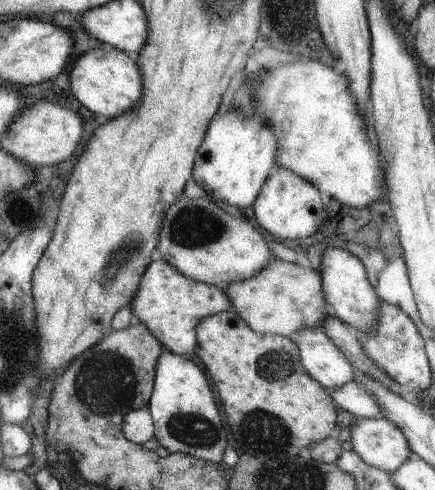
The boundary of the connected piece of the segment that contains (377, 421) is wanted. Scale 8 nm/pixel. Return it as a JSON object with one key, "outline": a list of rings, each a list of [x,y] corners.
{"outline":[[[380,416],[373,419],[362,419],[357,424],[353,420],[349,430],[351,451],[355,452],[365,464],[369,464],[369,466],[378,470],[391,473],[412,456],[412,446],[405,440],[404,433],[387,418]]]}

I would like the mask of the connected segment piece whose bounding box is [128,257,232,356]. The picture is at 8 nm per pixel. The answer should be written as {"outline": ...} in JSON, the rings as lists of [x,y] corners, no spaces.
{"outline":[[[156,257],[155,261],[149,264],[144,276],[141,276],[141,293],[137,291],[136,296],[132,297],[132,303],[128,305],[128,308],[131,308],[133,319],[143,322],[149,328],[149,332],[156,338],[159,338],[164,349],[177,355],[188,354],[189,356],[194,348],[200,346],[198,337],[196,336],[197,324],[207,319],[208,316],[212,316],[223,310],[232,310],[231,303],[232,301],[229,300],[229,296],[225,293],[223,287],[216,287],[215,285],[207,285],[191,280],[191,278],[183,276],[181,272],[178,272],[168,261],[163,261]]]}

